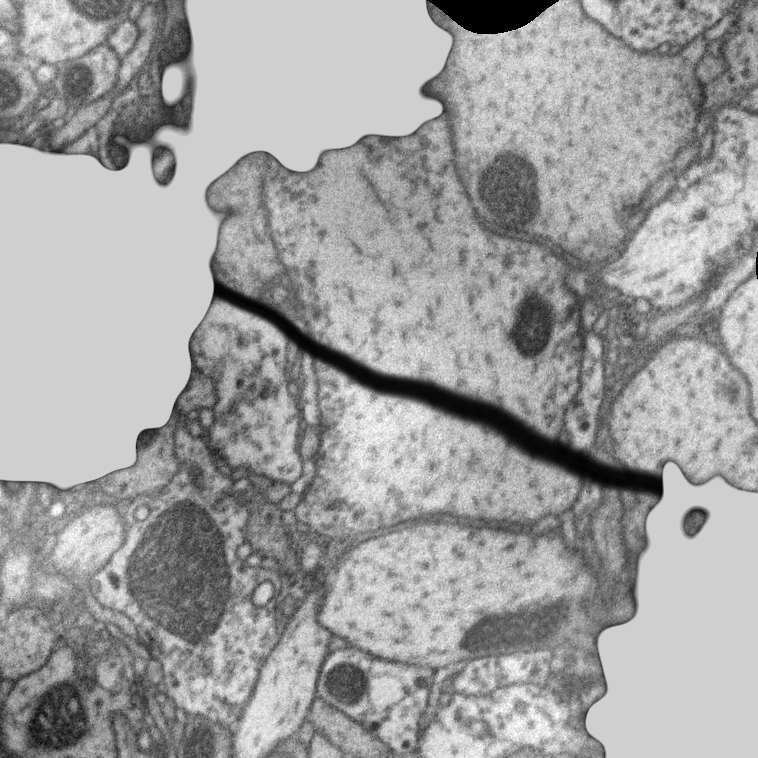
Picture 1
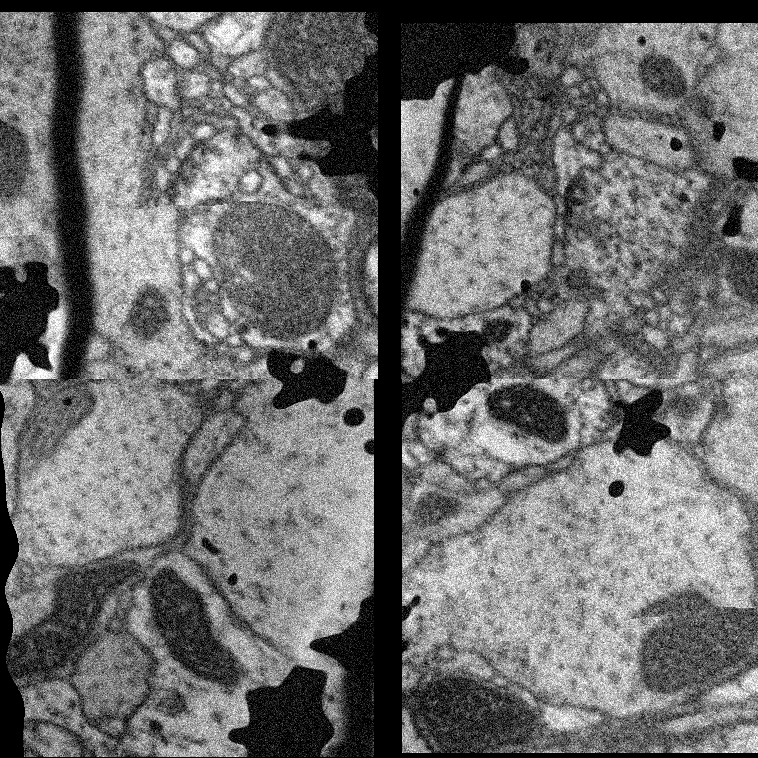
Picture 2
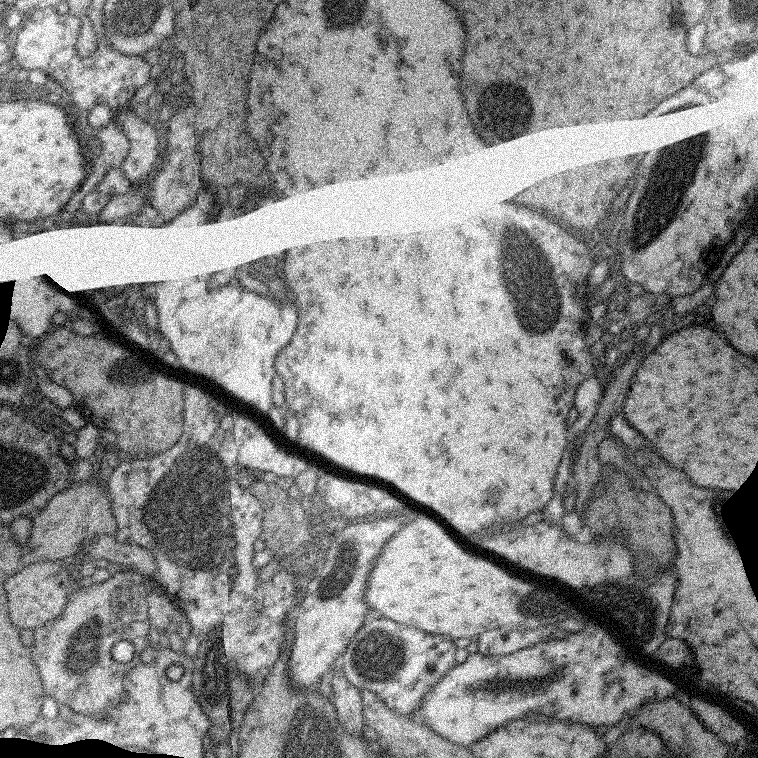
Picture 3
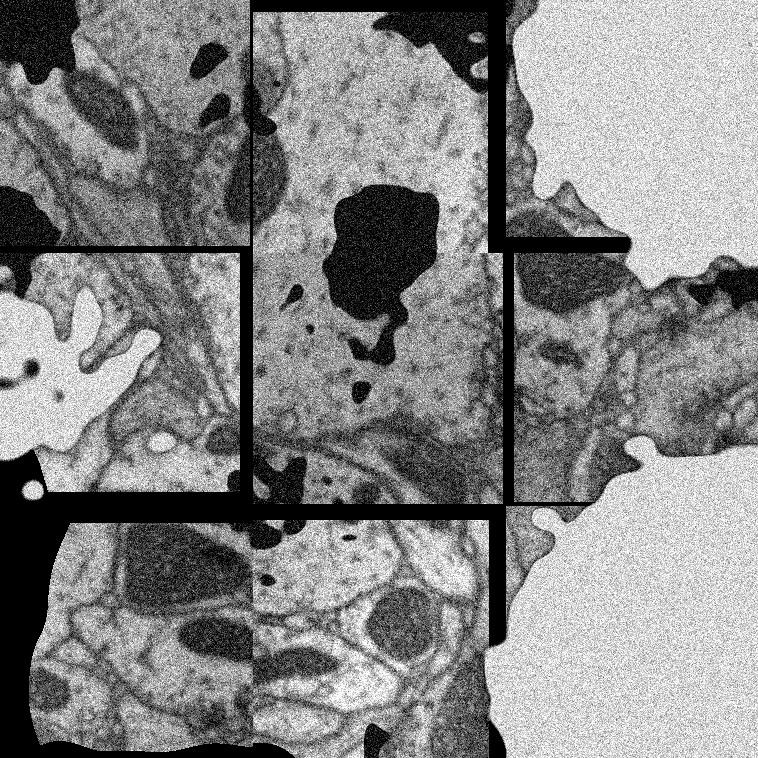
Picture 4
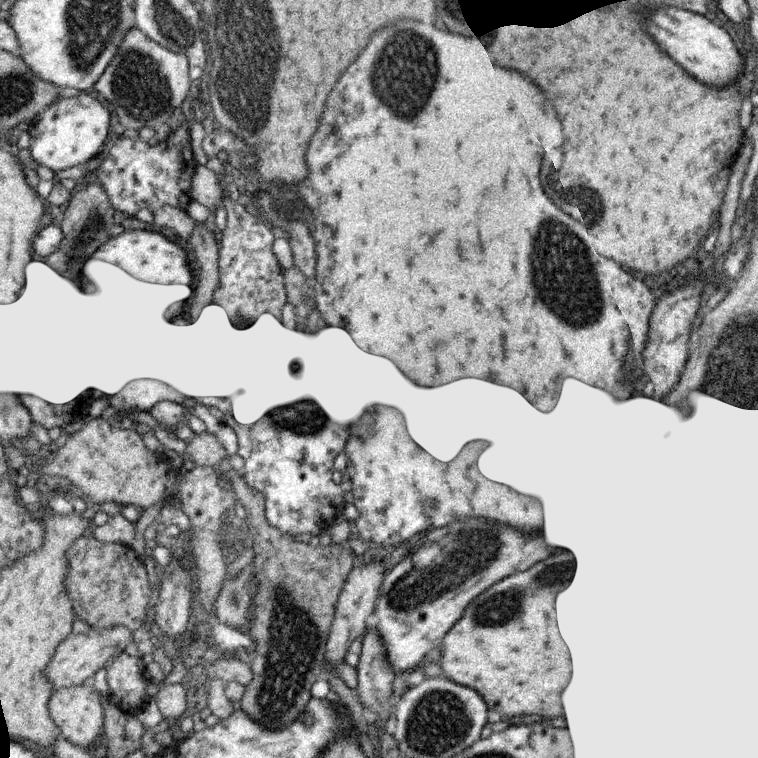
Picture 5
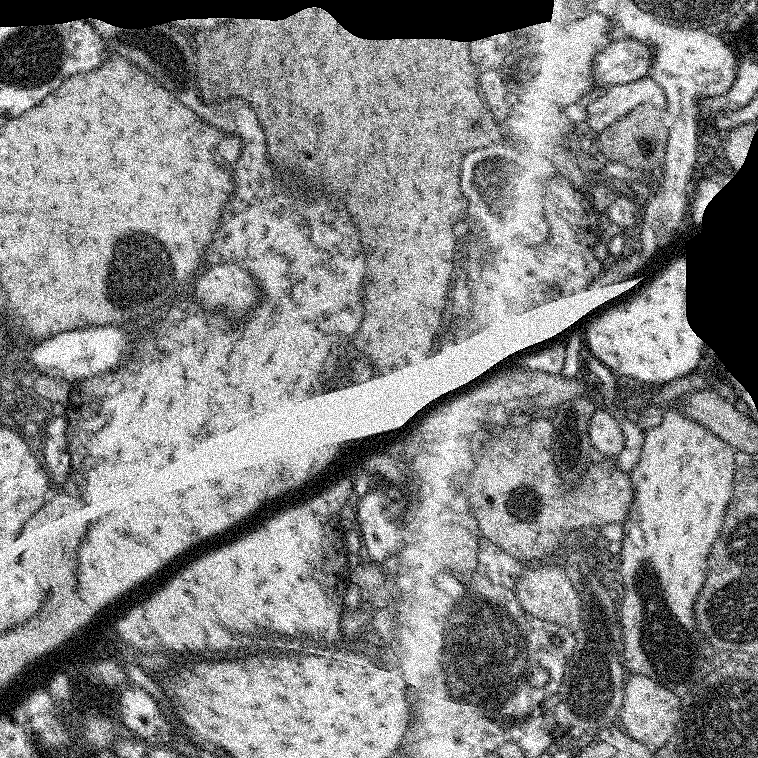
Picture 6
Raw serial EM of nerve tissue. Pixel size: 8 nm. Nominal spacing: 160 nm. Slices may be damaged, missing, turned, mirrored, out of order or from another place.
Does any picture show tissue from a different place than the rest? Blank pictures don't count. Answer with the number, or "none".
none

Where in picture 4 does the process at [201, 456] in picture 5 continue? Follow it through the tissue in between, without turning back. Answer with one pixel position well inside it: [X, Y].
[629, 324]

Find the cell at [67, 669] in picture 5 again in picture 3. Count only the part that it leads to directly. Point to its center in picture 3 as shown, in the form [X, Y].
[79, 512]

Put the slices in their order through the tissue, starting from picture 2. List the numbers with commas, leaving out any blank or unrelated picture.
2, 6, 1, 3, 4, 5

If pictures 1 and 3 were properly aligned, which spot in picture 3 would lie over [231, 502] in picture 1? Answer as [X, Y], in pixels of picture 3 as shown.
[252, 488]

